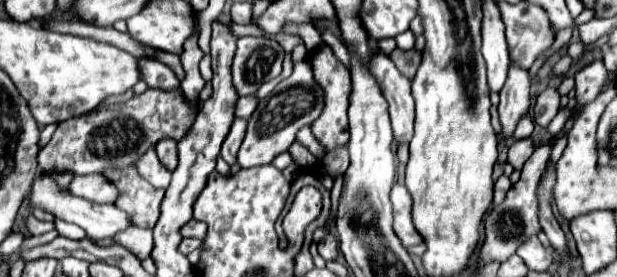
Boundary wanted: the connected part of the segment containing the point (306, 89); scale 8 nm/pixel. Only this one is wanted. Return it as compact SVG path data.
M306 60L294 64L294 72L290 78L282 80L272 94L268 94L264 100L258 102L254 114L248 120L248 130L246 138L238 150L238 166L240 168L252 168L252 166L262 166L262 164L272 164L272 160L286 152L290 144L296 138L296 132L302 126L310 126L322 112L322 88L314 84L314 76L310 72L310 64Z

